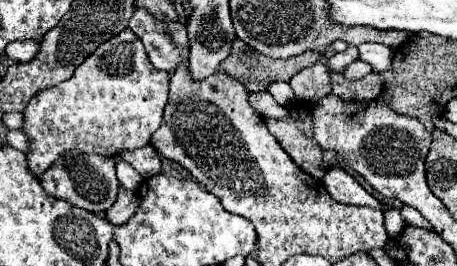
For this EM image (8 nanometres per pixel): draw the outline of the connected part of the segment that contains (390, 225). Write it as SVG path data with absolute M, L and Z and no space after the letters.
M388 206L388 212L384 214L384 222L386 222L386 230L388 230L390 236L396 234L396 230L400 230L400 226L404 226L404 220L402 220L400 212L392 206Z

